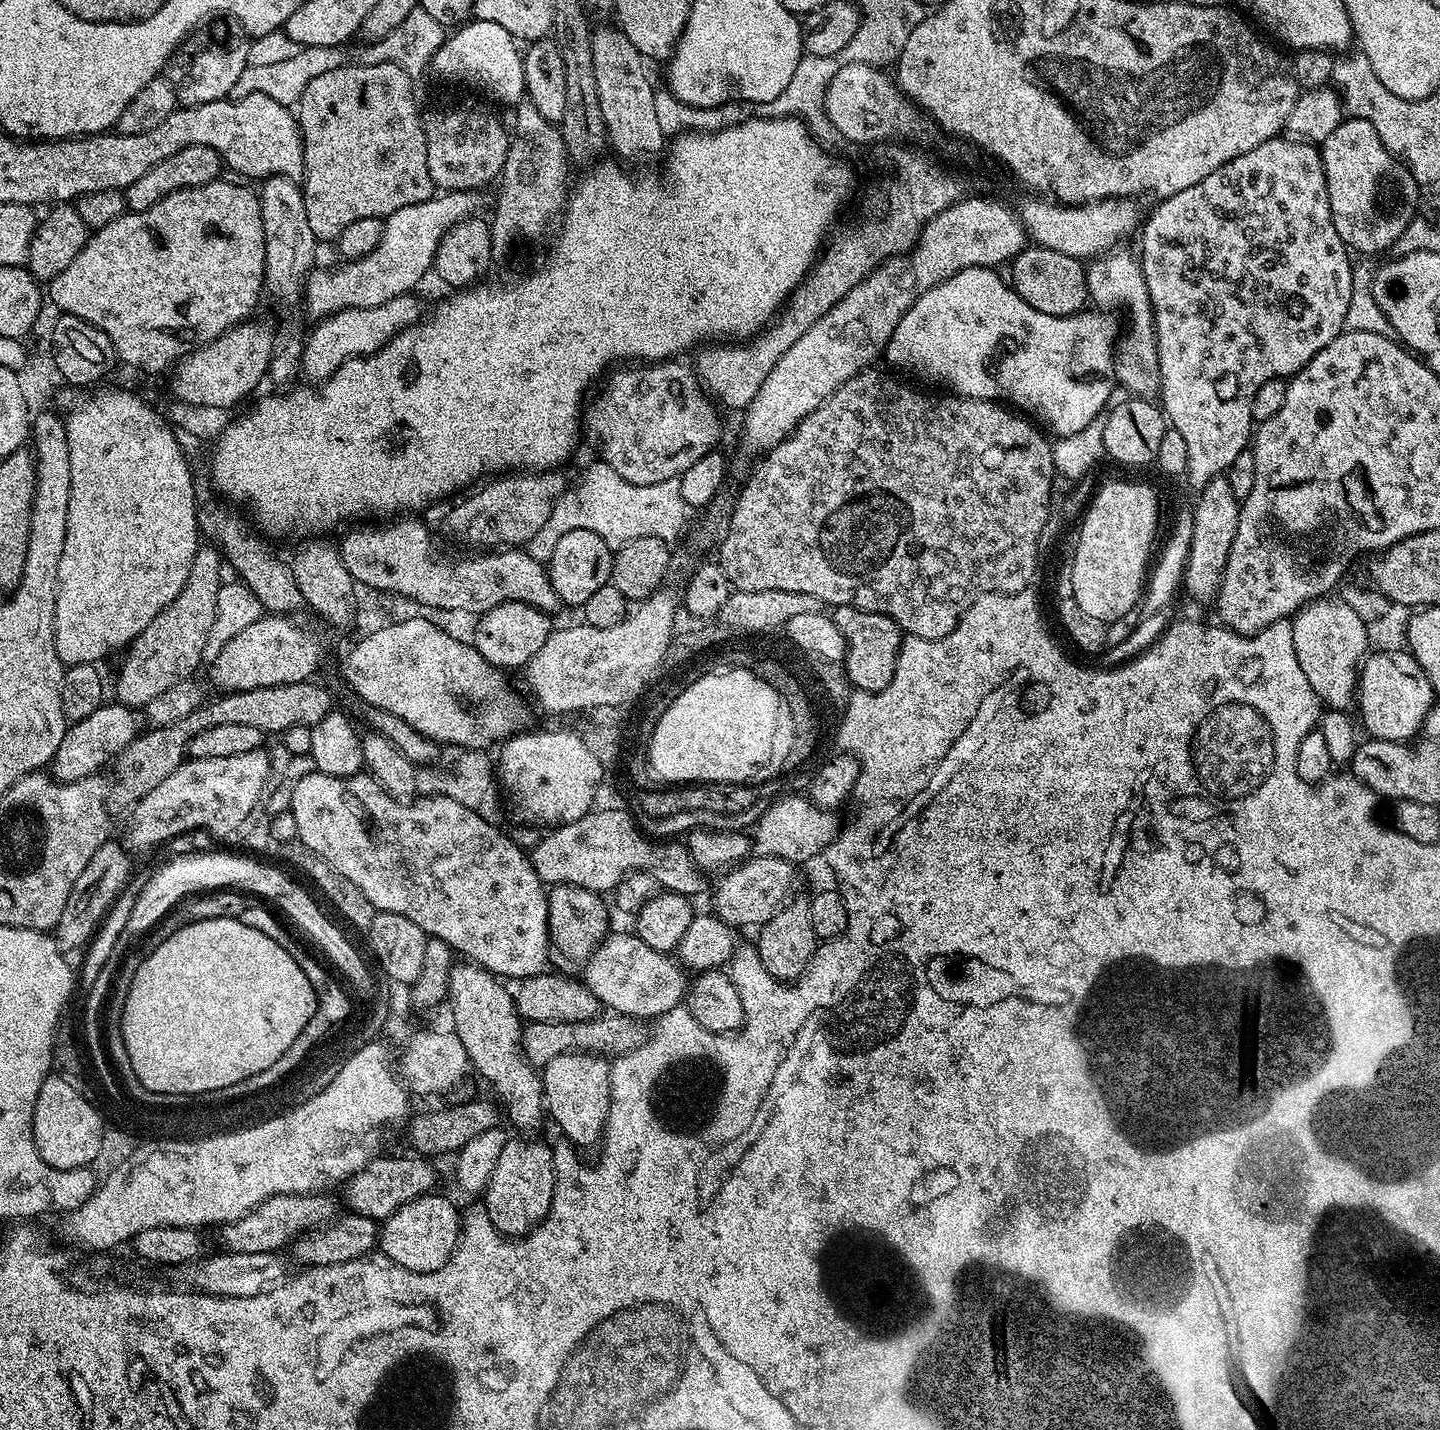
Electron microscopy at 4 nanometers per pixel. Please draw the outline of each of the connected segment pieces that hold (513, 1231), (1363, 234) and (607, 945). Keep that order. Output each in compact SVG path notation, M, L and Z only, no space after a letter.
M512 1138L498 1157L498 1166L494 1166L488 1188L482 1194L482 1208L504 1237L519 1238L528 1235L547 1216L555 1189L556 1170L552 1148L540 1140Z
M1362 118L1340 121L1330 138L1322 142L1320 157L1326 174L1326 194L1330 198L1330 214L1338 238L1353 253L1384 252L1402 238L1406 226L1417 219L1416 203L1421 185L1412 177L1407 163L1401 160L1378 138L1378 130Z
M631 931L615 932L605 936L592 949L583 969L583 983L598 997L601 1005L642 1021L681 1007L690 991L689 973L671 955L646 946L646 942Z

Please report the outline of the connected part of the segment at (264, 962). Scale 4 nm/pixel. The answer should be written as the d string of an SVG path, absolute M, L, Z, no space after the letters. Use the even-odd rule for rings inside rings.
M234 916L203 920L182 926L154 951L148 953L132 978L121 1018L121 1032L125 1039L126 1053L129 1055L130 1064L138 1076L139 1082L144 1083L147 1090L156 1091L160 1095L178 1095L179 1091L188 1084L195 1086L230 1082L241 1080L247 1072L260 1072L260 1067L268 1064L270 1058L281 1056L284 1053L286 1042L292 1041L292 1036L296 1032L300 1032L300 1026L307 1022L308 1015L314 1014L316 1010L314 986L308 985L305 976L300 976L298 962L293 962L290 954L285 954L282 947L276 945L274 939L266 938L266 934L262 934L262 930L254 930L254 926L246 926Z

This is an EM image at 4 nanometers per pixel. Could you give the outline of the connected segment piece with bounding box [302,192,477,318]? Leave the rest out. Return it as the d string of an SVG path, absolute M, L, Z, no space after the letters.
M444 192L443 194L433 195L431 200L418 202L414 206L402 206L402 210L394 210L384 220L384 229L382 230L382 242L366 258L340 262L337 268L324 268L313 270L309 273L304 286L302 307L315 318L326 316L335 316L337 312L347 308L377 308L390 298L407 296L413 291L412 288L424 275L433 271L432 263L436 257L438 246L442 238L447 234L454 225L461 220L467 220L473 215L476 208L477 197L471 192Z

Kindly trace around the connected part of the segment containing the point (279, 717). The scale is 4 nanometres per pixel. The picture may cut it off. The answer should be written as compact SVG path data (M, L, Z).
M317 682L287 684L273 688L259 688L245 692L229 692L221 695L221 700L205 703L173 724L161 724L153 727L152 732L141 731L135 740L117 754L114 761L116 768L116 788L128 799L128 802L141 800L154 786L158 786L169 774L174 774L185 757L188 756L190 742L202 730L210 726L254 726L265 734L283 734L290 726L311 726L322 722L328 712L333 711L332 696Z

